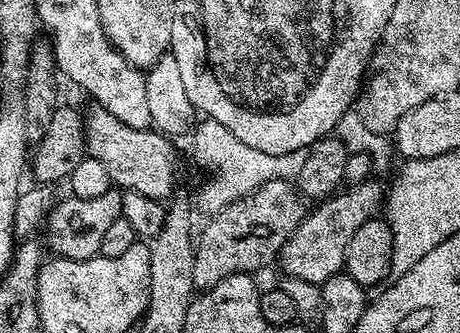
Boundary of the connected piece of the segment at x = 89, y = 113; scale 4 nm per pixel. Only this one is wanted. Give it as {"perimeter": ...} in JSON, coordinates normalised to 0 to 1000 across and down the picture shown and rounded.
{"perimeter":[[[196,315],[183,333],[183,426],[187,462],[198,477],[217,483],[226,508],[235,508],[235,532],[250,565],[313,580],[313,592],[330,592],[346,604],[361,604],[361,595],[378,574],[378,547],[387,538],[387,465],[363,408],[333,387],[287,387],[270,375],[270,363],[252,363],[235,327],[211,315]]]}

